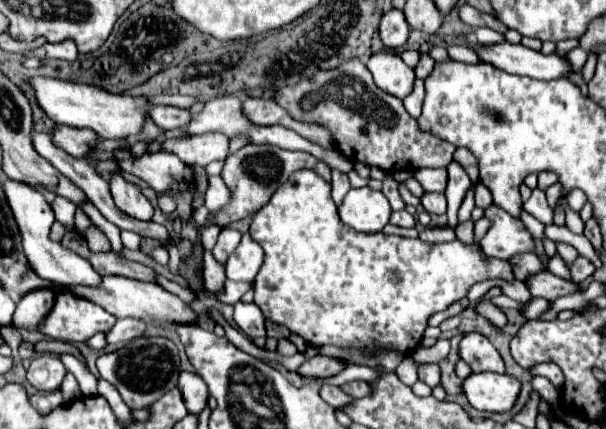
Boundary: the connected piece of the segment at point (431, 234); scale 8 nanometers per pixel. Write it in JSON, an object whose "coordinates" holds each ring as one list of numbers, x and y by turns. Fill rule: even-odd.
{"coordinates":[[446,223,446,225,434,227,434,229,424,229,420,233,420,239,428,241,428,243,446,243,446,241,454,241,456,235,454,235,454,229]]}

